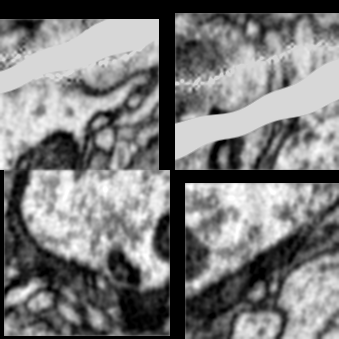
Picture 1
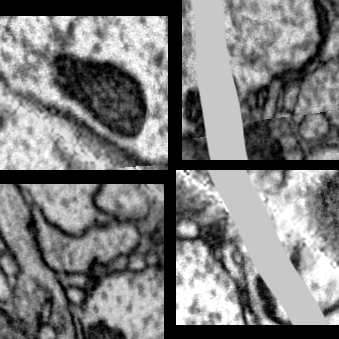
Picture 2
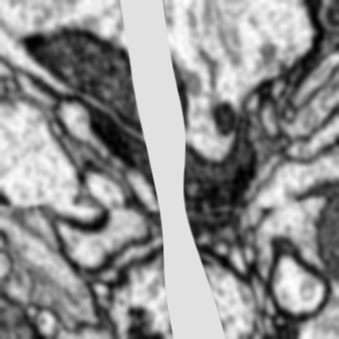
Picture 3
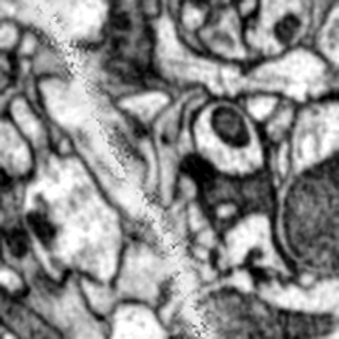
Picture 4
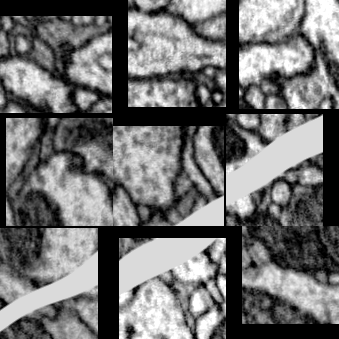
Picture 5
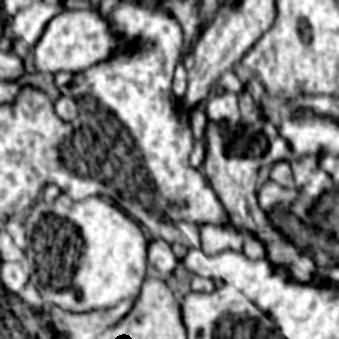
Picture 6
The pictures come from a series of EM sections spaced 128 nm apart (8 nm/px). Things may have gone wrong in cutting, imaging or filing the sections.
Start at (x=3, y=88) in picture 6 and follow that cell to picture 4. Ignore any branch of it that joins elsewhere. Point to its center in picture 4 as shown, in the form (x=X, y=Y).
(x=72, y=229)

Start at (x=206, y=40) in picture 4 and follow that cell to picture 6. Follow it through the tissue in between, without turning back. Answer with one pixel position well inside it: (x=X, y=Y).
(x=119, y=121)

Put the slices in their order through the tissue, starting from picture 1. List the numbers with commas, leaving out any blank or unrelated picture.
1, 2, 3, 4, 5, 6

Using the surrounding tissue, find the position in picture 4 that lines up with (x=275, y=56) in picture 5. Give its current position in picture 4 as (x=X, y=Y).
(x=268, y=67)

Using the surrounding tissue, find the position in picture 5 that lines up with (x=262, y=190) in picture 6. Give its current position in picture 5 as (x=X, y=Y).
(x=264, y=214)

